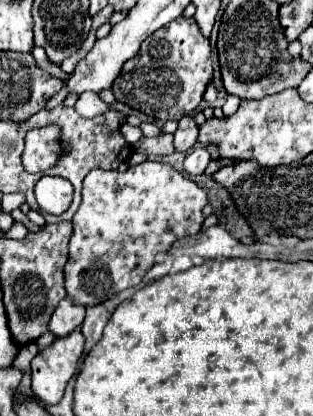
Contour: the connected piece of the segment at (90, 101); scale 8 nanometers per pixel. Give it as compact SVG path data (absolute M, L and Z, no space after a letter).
M84 92L78 98L78 102L76 102L74 108L84 118L94 118L94 116L100 116L100 114L104 114L104 112L110 110L110 106L106 102L102 102L98 94L92 94L92 92Z

